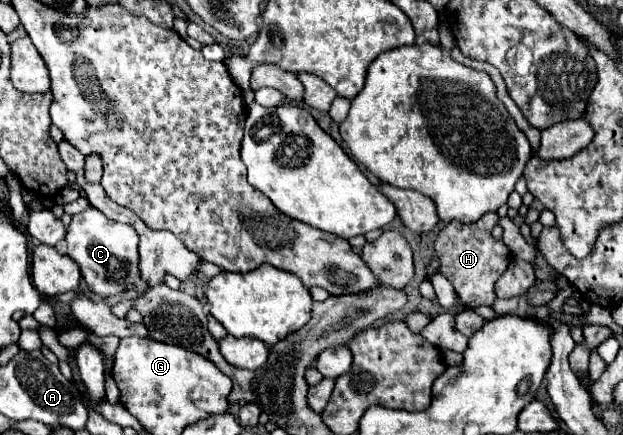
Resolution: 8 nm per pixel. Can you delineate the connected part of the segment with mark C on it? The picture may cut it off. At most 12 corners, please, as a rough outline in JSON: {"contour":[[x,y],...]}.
{"contour":[[95,208],[73,216],[67,256],[93,294],[147,290],[139,236]]}

